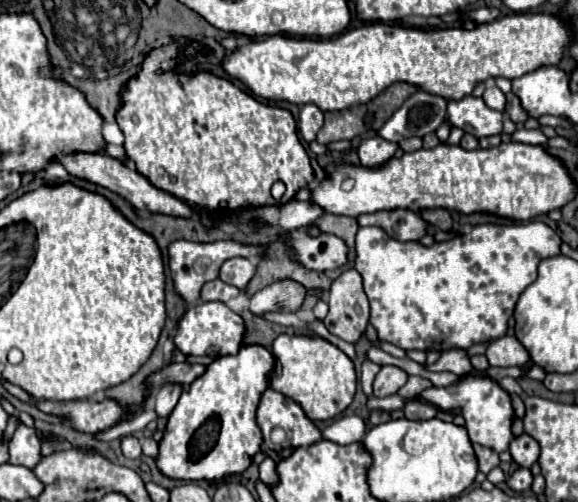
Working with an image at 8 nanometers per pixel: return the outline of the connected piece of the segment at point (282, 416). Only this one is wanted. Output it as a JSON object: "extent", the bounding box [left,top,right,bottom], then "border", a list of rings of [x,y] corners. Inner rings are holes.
{"extent":[256,388,322,452],"border":[[[272,388],[262,394],[256,420],[262,428],[264,444],[274,452],[286,448],[312,446],[322,440],[322,430],[304,414],[304,410],[292,398],[286,398],[284,394]],[[274,428],[282,428],[286,432],[286,440],[282,444],[274,444],[270,440],[270,432]]]}

